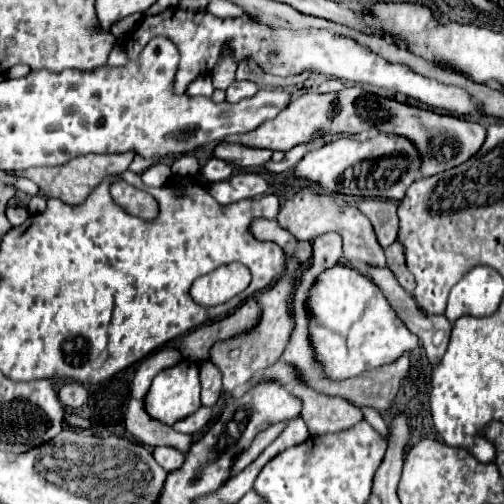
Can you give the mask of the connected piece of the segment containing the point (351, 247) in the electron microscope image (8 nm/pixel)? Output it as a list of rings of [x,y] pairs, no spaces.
[[[302,184],[302,188],[290,200],[284,202],[278,214],[278,224],[286,228],[298,242],[314,240],[326,232],[338,232],[344,242],[344,252],[348,252],[348,260],[384,266],[384,248],[378,244],[378,238],[366,214],[362,214],[356,206],[340,202],[336,194],[318,190],[314,184]]]

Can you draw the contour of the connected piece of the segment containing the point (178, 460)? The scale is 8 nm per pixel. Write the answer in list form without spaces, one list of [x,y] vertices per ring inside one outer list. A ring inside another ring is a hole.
[[[156,446],[156,448],[152,450],[152,454],[154,454],[156,462],[158,462],[166,472],[170,472],[170,470],[174,470],[174,468],[180,468],[180,466],[182,466],[182,460],[184,460],[184,454],[178,452],[178,450],[172,448],[172,446]]]

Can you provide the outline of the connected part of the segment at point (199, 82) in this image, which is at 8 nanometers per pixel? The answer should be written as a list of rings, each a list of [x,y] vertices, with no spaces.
[[[198,76],[186,90],[190,96],[212,96],[212,80],[210,76]]]

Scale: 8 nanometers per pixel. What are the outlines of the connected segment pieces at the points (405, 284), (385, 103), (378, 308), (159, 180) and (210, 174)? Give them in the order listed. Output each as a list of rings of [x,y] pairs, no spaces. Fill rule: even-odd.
[[[396,240],[386,248],[386,258],[388,258],[388,268],[394,272],[394,276],[398,278],[400,286],[406,292],[414,290],[414,276],[410,274],[408,266],[406,266],[406,250],[404,246]]]
[[[348,86],[342,92],[330,94],[306,92],[290,100],[276,118],[266,120],[252,132],[228,136],[228,142],[238,142],[250,148],[270,148],[286,152],[298,144],[308,142],[316,130],[324,130],[326,134],[360,134],[372,126],[376,126],[380,132],[410,136],[410,140],[414,140],[414,144],[418,144],[418,150],[422,152],[422,176],[434,176],[466,162],[470,156],[474,156],[474,152],[478,152],[482,140],[486,138],[484,126],[468,122],[460,116],[416,108],[404,102],[370,94],[360,86]]]
[[[336,264],[316,280],[308,296],[308,308],[312,310],[310,334],[316,358],[322,360],[332,380],[358,376],[366,368],[388,364],[402,352],[420,346],[418,336],[406,328],[380,288],[368,276],[344,264]]]
[[[156,162],[148,170],[142,172],[142,180],[148,186],[162,186],[162,184],[166,184],[166,180],[170,180],[170,176],[172,176],[172,170],[164,162]]]
[[[210,158],[210,160],[204,164],[204,168],[202,168],[202,176],[204,176],[210,184],[222,182],[222,180],[226,180],[226,178],[232,176],[232,168],[230,168],[226,162],[222,162],[222,160]]]

